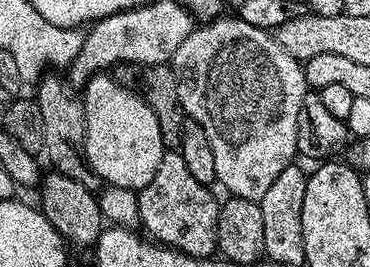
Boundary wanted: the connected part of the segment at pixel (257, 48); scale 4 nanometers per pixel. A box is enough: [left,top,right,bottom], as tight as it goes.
[169,16,309,200]

